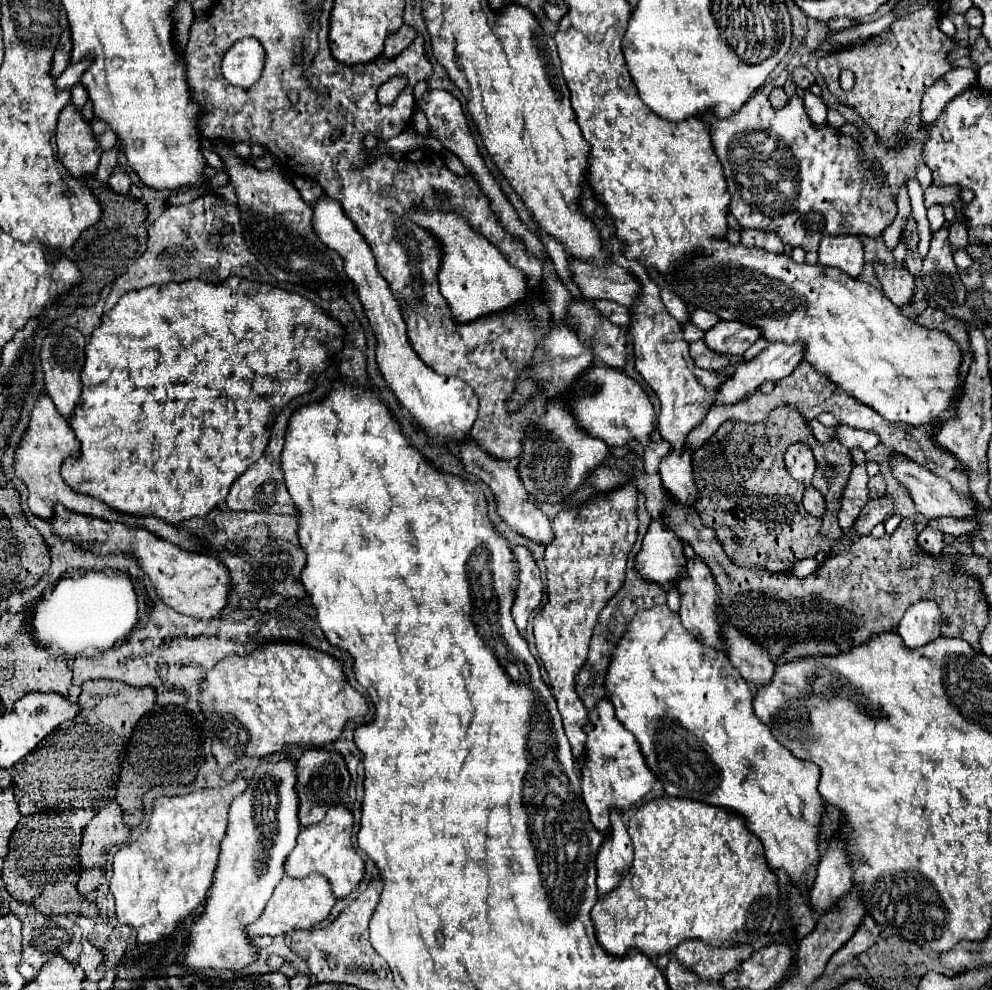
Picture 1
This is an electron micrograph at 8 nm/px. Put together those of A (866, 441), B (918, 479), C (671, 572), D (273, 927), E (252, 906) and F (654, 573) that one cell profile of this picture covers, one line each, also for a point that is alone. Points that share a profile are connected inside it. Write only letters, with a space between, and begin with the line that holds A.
A
B
C F
D
E

